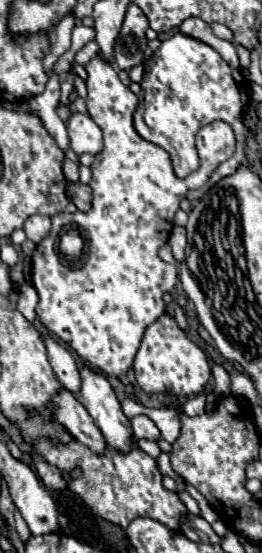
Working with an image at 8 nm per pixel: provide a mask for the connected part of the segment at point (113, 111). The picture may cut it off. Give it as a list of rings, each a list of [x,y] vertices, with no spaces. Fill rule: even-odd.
[[[101,56],[93,58],[85,66],[87,78],[87,110],[93,122],[103,130],[105,148],[95,156],[91,166],[93,178],[89,182],[93,190],[93,208],[89,212],[67,214],[61,212],[51,218],[51,232],[37,244],[31,258],[31,284],[39,294],[37,318],[41,324],[59,340],[69,344],[83,360],[91,366],[103,370],[109,376],[123,378],[127,370],[133,366],[133,358],[141,344],[145,328],[155,322],[163,312],[163,292],[169,292],[177,284],[177,268],[159,258],[159,248],[167,242],[173,230],[173,216],[179,210],[179,202],[187,194],[187,186],[181,178],[175,176],[169,154],[143,140],[133,128],[133,112],[137,108],[137,96],[119,80],[115,68],[107,64]],[[63,226],[83,228],[87,240],[91,240],[91,248],[85,252],[81,264],[63,264],[61,256],[55,252],[55,244]]]

